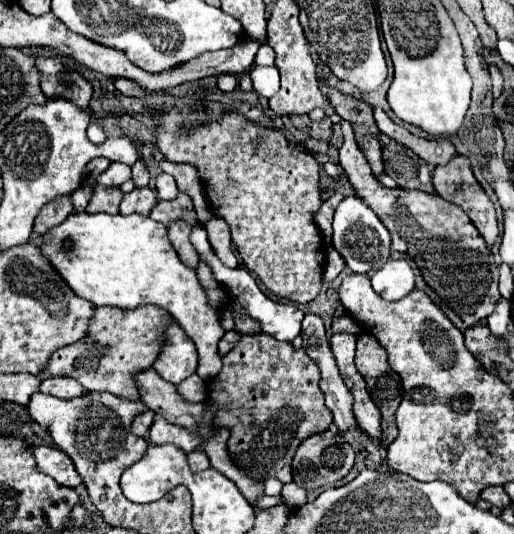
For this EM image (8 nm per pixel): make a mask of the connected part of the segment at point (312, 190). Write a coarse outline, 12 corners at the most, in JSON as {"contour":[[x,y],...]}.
{"contour":[[119,93],[159,115],[237,251],[277,297],[313,301],[321,165],[241,113]]}

